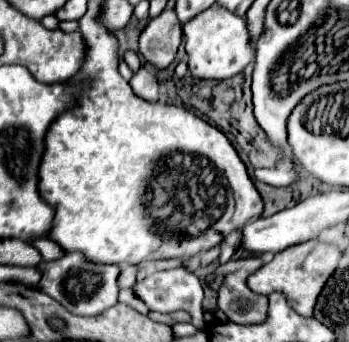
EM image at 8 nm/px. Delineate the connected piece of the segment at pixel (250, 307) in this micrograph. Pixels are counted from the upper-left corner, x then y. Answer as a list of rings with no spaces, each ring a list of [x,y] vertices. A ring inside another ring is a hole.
[[[252,256],[244,260],[230,260],[220,266],[224,282],[218,290],[218,308],[236,324],[258,324],[266,320],[268,298],[246,286],[246,278],[262,264],[262,258]]]

